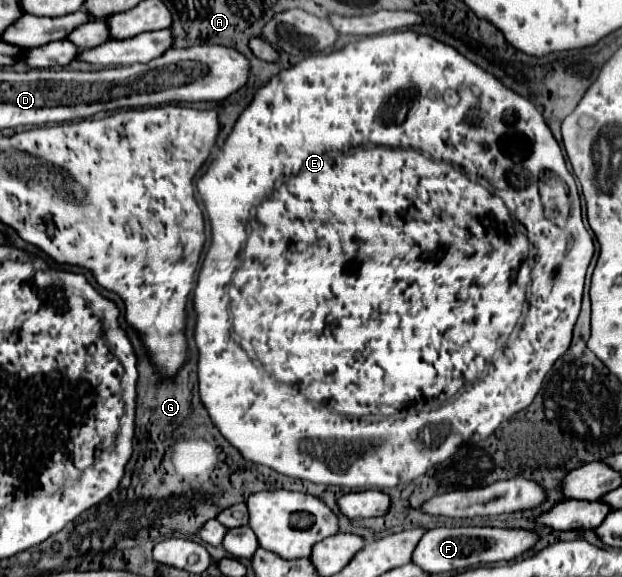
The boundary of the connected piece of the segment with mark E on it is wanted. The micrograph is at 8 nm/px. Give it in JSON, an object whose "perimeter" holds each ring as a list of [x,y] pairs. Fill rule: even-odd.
{"perimeter":[[[406,29],[406,31],[394,31],[394,33],[380,33],[380,35],[372,35],[372,37],[364,37],[364,39],[360,39],[360,41],[354,41],[354,43],[350,43],[350,45],[346,45],[346,47],[344,47],[344,49],[340,49],[340,51],[334,51],[334,53],[328,53],[328,55],[312,55],[312,57],[308,57],[308,59],[304,59],[304,61],[302,61],[302,63],[298,63],[298,65],[296,65],[296,67],[292,67],[292,69],[286,69],[286,71],[282,71],[282,73],[280,73],[280,75],[276,75],[276,77],[272,77],[272,79],[270,79],[270,83],[268,83],[268,85],[264,85],[264,87],[260,87],[260,89],[258,89],[258,91],[256,91],[256,95],[254,95],[254,101],[252,101],[252,103],[250,103],[250,105],[248,105],[248,107],[246,107],[246,111],[244,111],[244,113],[242,113],[242,115],[240,115],[240,117],[238,117],[238,121],[236,121],[236,125],[234,125],[234,131],[232,131],[232,133],[230,133],[230,135],[228,135],[228,139],[226,139],[226,141],[224,141],[224,145],[222,145],[222,147],[220,147],[220,151],[218,151],[218,155],[216,155],[216,159],[214,159],[214,161],[212,161],[212,165],[210,165],[210,169],[208,169],[208,171],[206,171],[206,175],[204,175],[204,177],[202,177],[202,179],[200,179],[200,181],[198,181],[198,191],[200,191],[200,195],[202,195],[202,199],[204,199],[204,205],[206,205],[206,211],[210,211],[210,223],[212,223],[212,247],[210,247],[210,251],[208,251],[208,255],[206,255],[206,259],[204,259],[204,265],[202,265],[202,271],[200,271],[200,275],[198,275],[198,285],[196,285],[196,289],[194,289],[194,309],[196,309],[196,313],[198,313],[198,319],[196,319],[196,331],[194,331],[194,335],[196,335],[196,345],[198,345],[198,349],[200,349],[200,361],[198,361],[198,377],[200,377],[200,399],[202,399],[202,403],[204,403],[204,405],[206,405],[206,409],[208,409],[208,415],[210,415],[210,419],[212,419],[212,423],[214,423],[214,425],[216,425],[216,427],[218,427],[218,429],[220,429],[220,433],[222,433],[222,435],[224,435],[224,437],[226,437],[226,439],[228,439],[228,441],[230,441],[230,443],[232,443],[232,445],[234,445],[234,447],[236,447],[236,449],[238,449],[238,451],[240,451],[240,453],[242,453],[242,455],[244,455],[244,459],[248,459],[248,461],[254,461],[254,463],[260,463],[260,465],[266,465],[266,467],[272,467],[272,469],[274,469],[274,471],[278,471],[278,473],[282,473],[282,475],[290,475],[290,477],[298,477],[298,479],[308,479],[308,481],[312,481],[312,483],[324,483],[324,485],[344,485],[344,487],[360,487],[360,489],[386,489],[386,487],[396,487],[396,485],[398,485],[398,483],[408,483],[408,481],[414,481],[414,479],[416,479],[416,477],[418,477],[418,475],[424,475],[424,473],[426,473],[426,471],[428,471],[428,469],[430,469],[430,467],[432,467],[432,465],[436,465],[436,463],[440,463],[440,461],[444,461],[444,459],[448,459],[448,457],[450,457],[450,455],[454,455],[454,453],[456,453],[456,449],[458,449],[458,447],[460,447],[460,445],[462,445],[462,443],[464,443],[464,441],[482,441],[482,439],[486,439],[486,437],[490,437],[490,435],[492,435],[492,433],[494,433],[494,431],[496,431],[496,429],[498,429],[498,427],[500,427],[500,423],[502,423],[502,421],[506,421],[506,419],[508,419],[508,417],[512,417],[512,415],[514,415],[514,413],[518,413],[518,411],[522,411],[522,409],[524,409],[524,407],[528,407],[528,405],[530,405],[530,403],[532,403],[532,399],[534,399],[534,397],[536,397],[536,393],[538,393],[538,389],[540,389],[540,387],[542,387],[542,381],[544,381],[544,377],[546,377],[546,373],[548,373],[548,371],[550,371],[550,369],[552,369],[552,365],[554,365],[554,361],[556,361],[556,359],[558,359],[558,357],[560,357],[560,355],[564,355],[564,353],[566,353],[566,349],[568,349],[568,347],[570,347],[570,339],[572,339],[572,327],[574,327],[574,323],[576,323],[576,319],[578,319],[578,313],[580,313],[580,301],[582,301],[582,289],[584,289],[584,275],[586,275],[586,269],[588,269],[588,263],[590,263],[590,259],[592,259],[592,255],[594,255],[594,241],[592,241],[592,237],[590,237],[590,233],[588,233],[588,231],[586,231],[586,227],[584,227],[584,223],[582,223],[582,215],[580,215],[580,197],[578,197],[578,191],[576,191],[576,183],[574,183],[574,177],[572,177],[572,175],[570,175],[570,173],[568,173],[568,169],[566,169],[566,163],[564,163],[564,157],[562,157],[562,151],[560,151],[560,147],[558,147],[558,143],[556,143],[556,139],[554,139],[554,135],[552,135],[552,133],[550,133],[550,129],[548,129],[548,125],[546,125],[546,123],[544,123],[544,117],[542,117],[542,113],[540,113],[540,111],[538,111],[538,109],[536,109],[536,107],[534,107],[534,105],[532,105],[532,103],[530,103],[530,101],[528,101],[528,99],[524,99],[524,97],[520,97],[520,95],[518,95],[518,93],[514,93],[514,91],[510,91],[510,89],[508,89],[508,87],[504,87],[504,85],[502,85],[502,83],[500,83],[500,81],[498,81],[498,79],[496,79],[496,77],[492,77],[492,75],[490,75],[490,73],[486,73],[486,71],[484,71],[484,69],[480,69],[480,67],[478,67],[478,65],[474,65],[474,63],[472,63],[472,61],[468,61],[468,59],[466,59],[466,57],[462,57],[462,55],[460,55],[460,53],[458,53],[458,51],[456,51],[456,49],[454,49],[454,47],[450,47],[450,45],[446,45],[446,43],[440,43],[440,41],[436,41],[436,39],[432,39],[432,37],[430,37],[430,35],[418,35],[418,33],[414,33],[414,31],[408,31],[408,29]],[[450,87],[456,87],[456,91],[458,91],[458,95],[460,95],[460,103],[458,103],[458,105],[456,105],[456,107],[448,107],[448,105],[446,105],[446,103],[444,103],[444,99],[442,99],[442,93],[444,93],[444,91],[446,91],[446,89],[450,89]],[[478,179],[484,179],[484,183],[488,183],[488,187],[492,187],[492,191],[500,191],[500,187],[512,187],[512,191],[516,191],[516,215],[520,215],[520,223],[524,223],[524,231],[528,231],[528,243],[532,243],[532,255],[528,255],[528,249],[518,249],[518,233],[516,233],[516,229],[514,229],[514,225],[512,225],[512,221],[510,221],[510,217],[508,217],[508,211],[506,211],[506,205],[504,205],[504,203],[502,203],[502,199],[500,199],[500,197],[496,197],[496,195],[492,195],[492,193],[490,193],[490,191],[488,191],[488,189],[486,189],[486,187],[484,187],[484,185],[482,185],[482,183],[480,183],[480,181],[478,181]],[[300,245],[304,245],[304,249],[302,249],[302,251],[300,251],[300,249],[298,249],[298,247],[300,247]],[[526,257],[530,257],[530,259],[532,259],[532,283],[530,283],[530,265],[528,265],[528,263],[526,263],[526,261],[524,261],[524,259],[526,259]],[[528,283],[530,283],[530,299],[528,299],[528,311],[526,311],[526,321],[524,321],[524,325],[522,325],[522,329],[520,329],[520,335],[518,335],[518,337],[516,337],[516,339],[514,339],[514,341],[510,341],[510,343],[508,343],[508,339],[510,339],[510,333],[512,333],[512,331],[514,331],[514,327],[516,327],[516,323],[518,323],[518,319],[520,319],[520,315],[522,315],[522,307],[524,307],[524,303],[526,303],[526,289],[528,289]],[[496,351],[502,351],[502,353],[500,353],[500,355],[498,355],[498,357],[496,357],[496,359],[494,359],[494,353],[496,353]],[[408,411],[412,411],[412,413],[414,413],[414,415],[418,415],[418,421],[406,421],[406,419],[404,419],[404,417],[406,417],[406,413],[408,413]],[[366,415],[370,415],[370,417],[382,417],[382,419],[384,419],[384,421],[368,421],[368,419],[364,419],[364,417],[366,417]]]}

